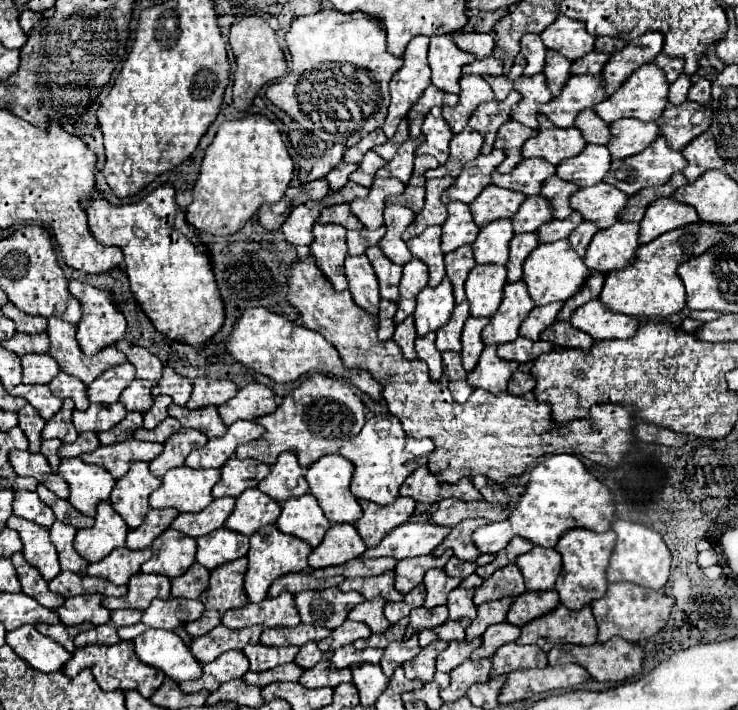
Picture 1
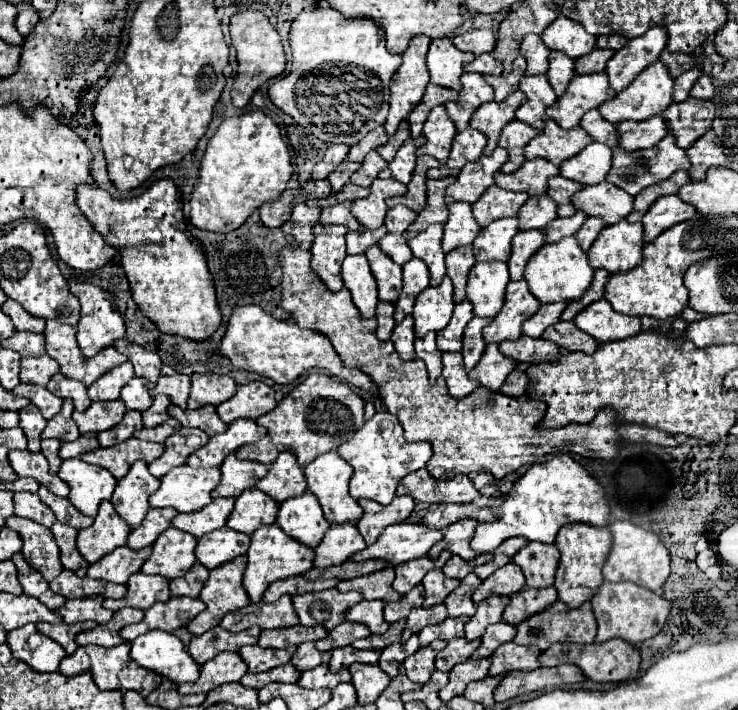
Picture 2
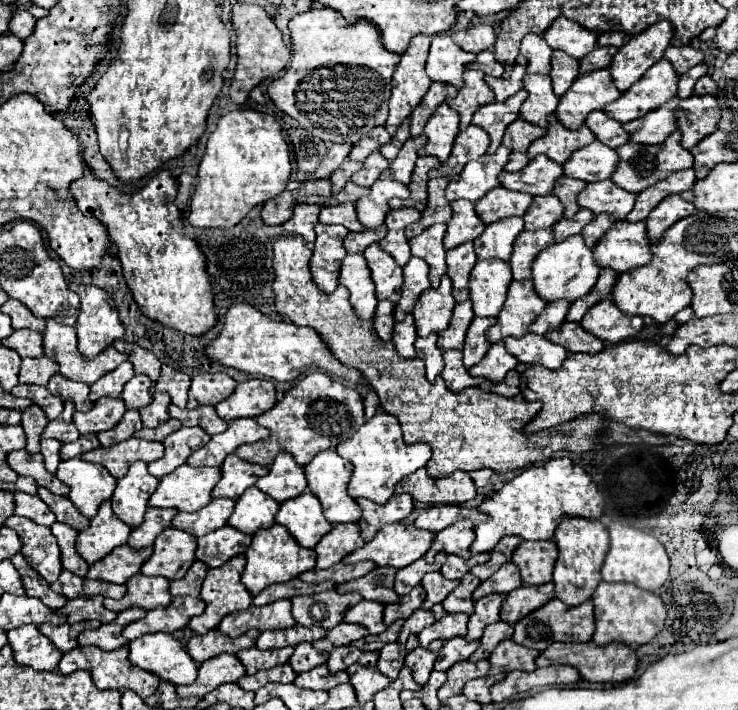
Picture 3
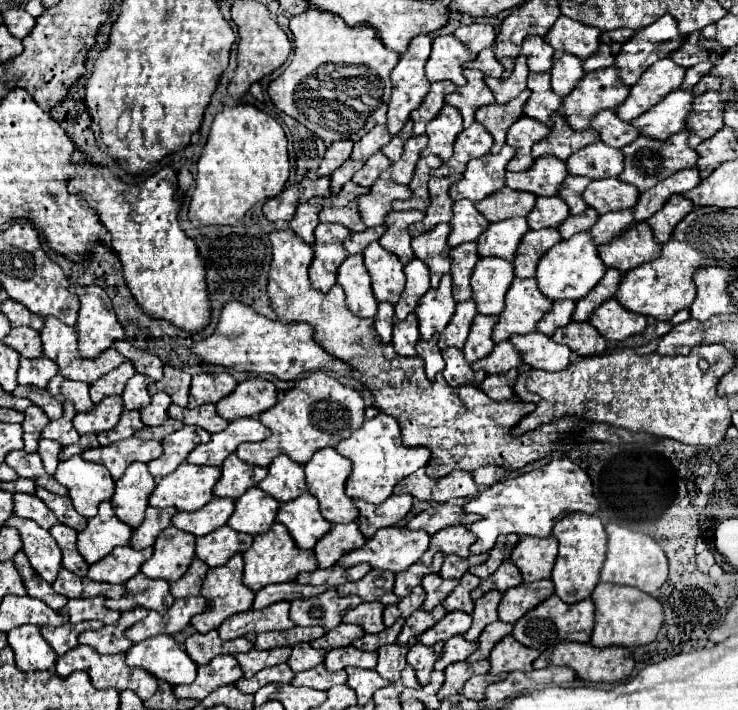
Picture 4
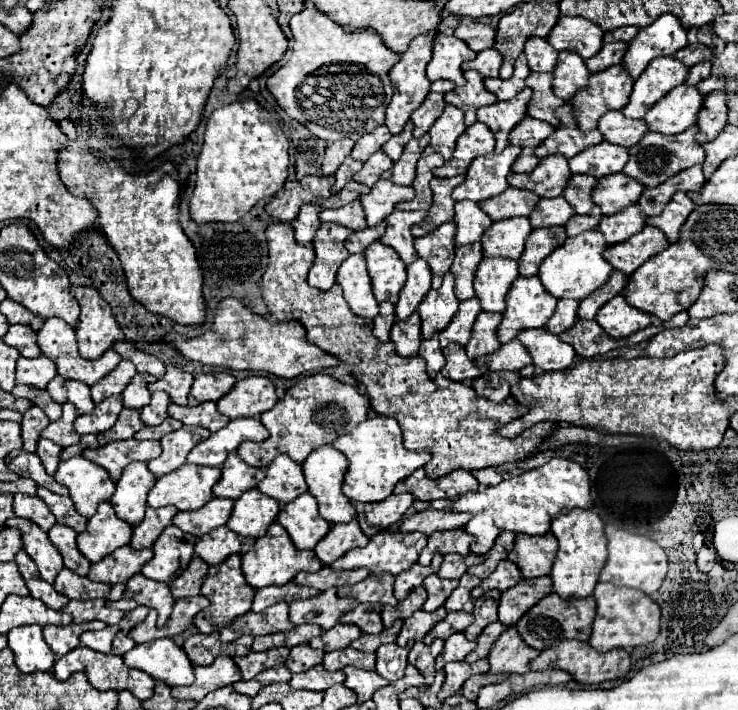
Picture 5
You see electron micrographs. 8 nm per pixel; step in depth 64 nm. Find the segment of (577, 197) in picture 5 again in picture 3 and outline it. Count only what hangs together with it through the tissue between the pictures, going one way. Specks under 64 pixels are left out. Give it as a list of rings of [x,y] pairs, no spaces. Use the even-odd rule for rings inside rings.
[[[560,176],[560,180],[556,180],[552,194],[562,202],[566,218],[572,218],[580,210],[580,206],[576,204],[576,196],[578,196],[578,192],[584,190],[584,186],[586,186],[586,182],[574,180],[568,176]]]

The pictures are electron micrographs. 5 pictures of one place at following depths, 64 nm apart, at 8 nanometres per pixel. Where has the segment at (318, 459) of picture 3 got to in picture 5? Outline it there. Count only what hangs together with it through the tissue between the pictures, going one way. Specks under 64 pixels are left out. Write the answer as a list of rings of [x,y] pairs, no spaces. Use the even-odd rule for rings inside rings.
[[[332,444],[330,446],[320,446],[316,448],[308,460],[302,464],[304,468],[304,476],[306,476],[306,484],[308,484],[308,492],[318,500],[318,510],[320,516],[330,522],[330,524],[338,524],[338,522],[350,522],[356,516],[356,508],[350,504],[350,500],[342,494],[342,482],[344,482],[344,474],[348,470],[348,460],[344,454],[340,454]]]

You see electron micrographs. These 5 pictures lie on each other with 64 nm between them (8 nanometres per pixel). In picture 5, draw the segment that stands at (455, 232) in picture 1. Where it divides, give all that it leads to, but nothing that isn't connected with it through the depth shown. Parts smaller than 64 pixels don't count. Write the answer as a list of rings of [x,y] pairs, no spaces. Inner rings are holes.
[[[462,200],[462,202],[456,202],[454,224],[456,224],[454,244],[462,246],[462,244],[480,242],[482,234],[490,228],[492,220],[478,208],[476,202]]]

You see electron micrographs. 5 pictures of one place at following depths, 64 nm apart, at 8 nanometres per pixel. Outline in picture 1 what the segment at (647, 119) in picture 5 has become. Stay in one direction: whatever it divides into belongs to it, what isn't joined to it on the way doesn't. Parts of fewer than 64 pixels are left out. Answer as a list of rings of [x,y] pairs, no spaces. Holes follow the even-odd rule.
[[[622,118],[610,124],[612,138],[606,144],[612,160],[622,160],[642,152],[658,136],[656,122],[640,122],[634,118]]]

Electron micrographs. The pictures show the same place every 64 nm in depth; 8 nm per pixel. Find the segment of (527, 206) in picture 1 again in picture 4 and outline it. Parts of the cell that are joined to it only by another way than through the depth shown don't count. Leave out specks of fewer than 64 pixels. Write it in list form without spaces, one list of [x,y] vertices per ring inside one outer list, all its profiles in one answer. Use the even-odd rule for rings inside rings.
[[[558,196],[552,198],[536,198],[536,206],[526,216],[530,230],[542,230],[542,228],[556,228],[570,216],[568,206]]]

